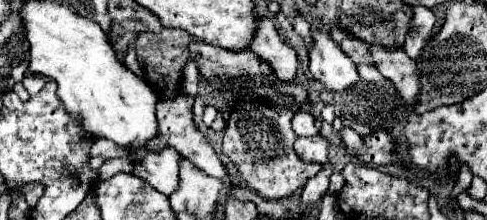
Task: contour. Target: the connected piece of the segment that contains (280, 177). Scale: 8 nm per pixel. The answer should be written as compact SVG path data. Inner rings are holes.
M245 91L235 93L237 101L233 103L229 117L227 117L227 125L223 131L223 153L235 163L241 179L245 181L245 185L253 191L257 191L263 199L283 199L293 195L295 191L299 191L305 181L313 175L317 175L321 171L319 163L305 163L293 149L293 143L297 139L297 135L291 129L291 119L295 115L295 105L273 105L269 99L261 99L261 97L247 97Z

